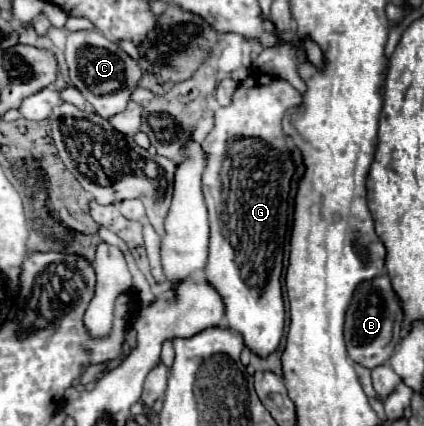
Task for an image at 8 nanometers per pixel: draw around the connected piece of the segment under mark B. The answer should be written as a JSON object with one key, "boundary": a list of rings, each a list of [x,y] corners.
{"boundary":[[[387,275],[361,283],[353,295],[353,301],[345,317],[345,343],[347,343],[349,357],[367,369],[375,369],[377,365],[383,365],[393,351],[389,349],[389,345],[393,339],[393,323],[397,315],[401,315],[401,305]]]}

